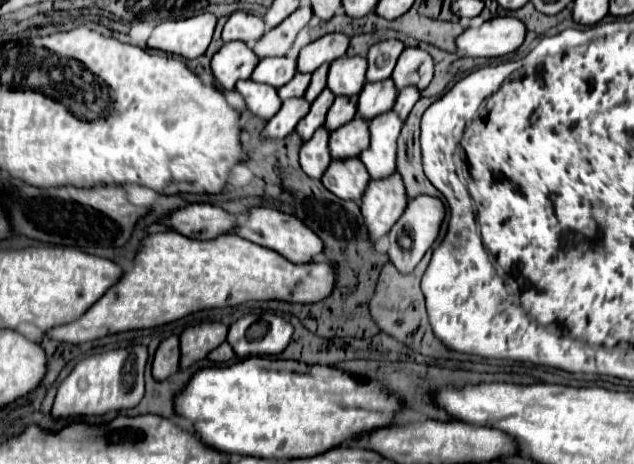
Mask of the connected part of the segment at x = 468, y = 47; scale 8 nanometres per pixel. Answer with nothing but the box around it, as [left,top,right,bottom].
[457,17,525,57]

